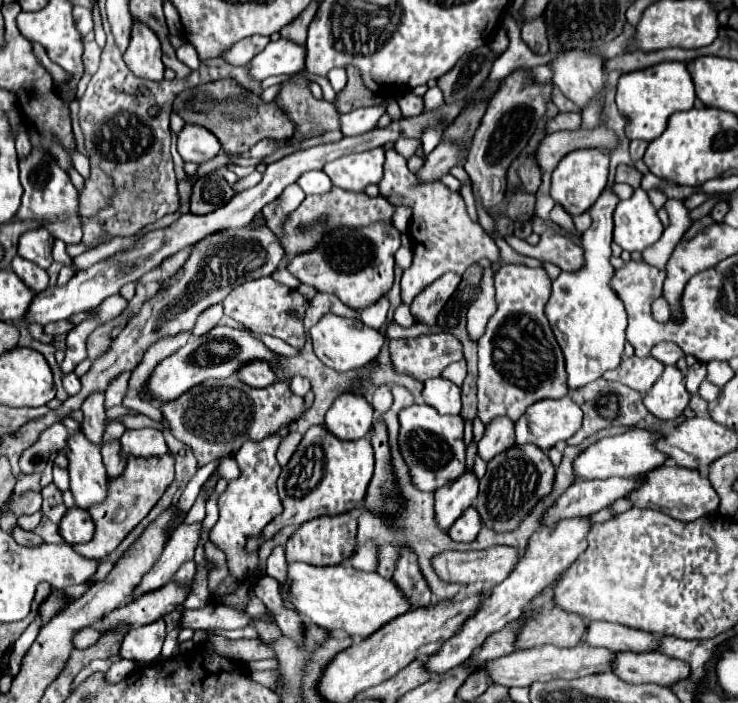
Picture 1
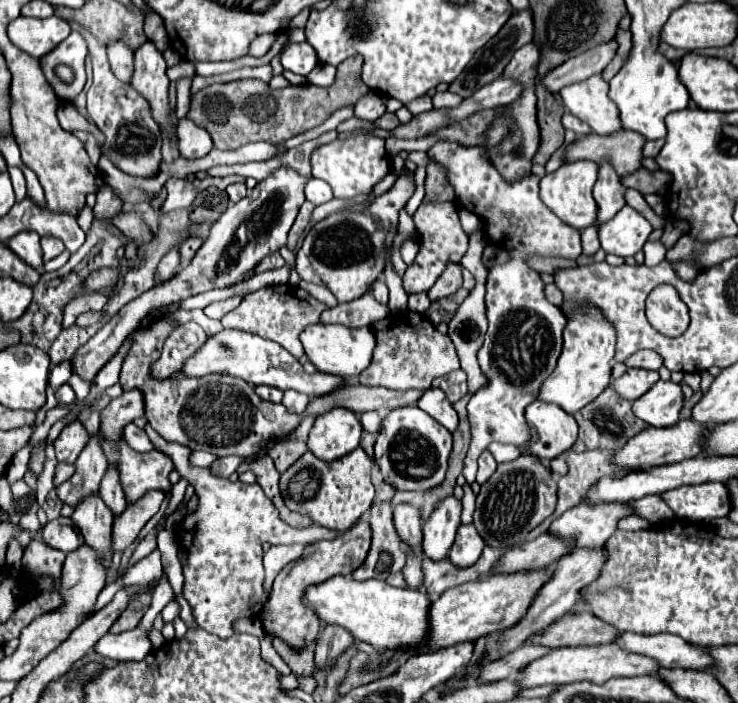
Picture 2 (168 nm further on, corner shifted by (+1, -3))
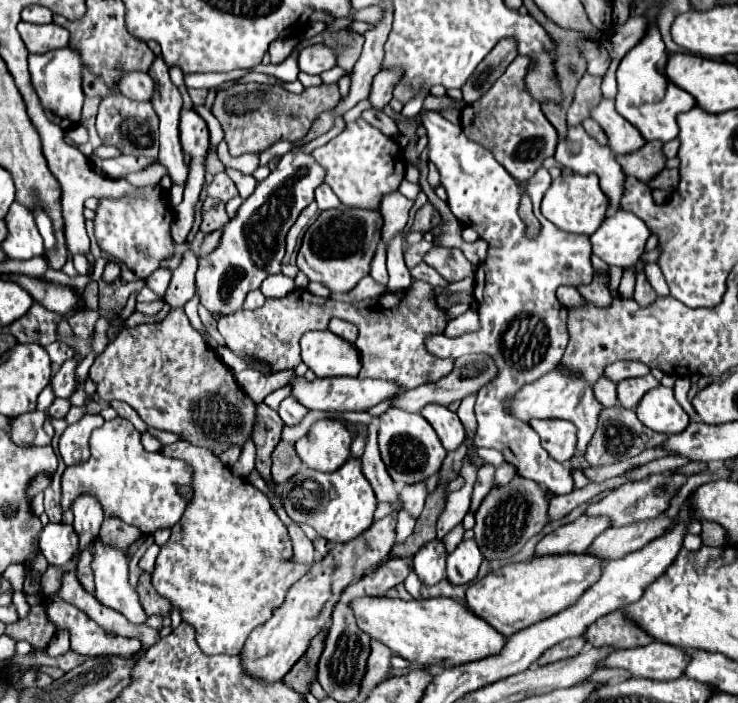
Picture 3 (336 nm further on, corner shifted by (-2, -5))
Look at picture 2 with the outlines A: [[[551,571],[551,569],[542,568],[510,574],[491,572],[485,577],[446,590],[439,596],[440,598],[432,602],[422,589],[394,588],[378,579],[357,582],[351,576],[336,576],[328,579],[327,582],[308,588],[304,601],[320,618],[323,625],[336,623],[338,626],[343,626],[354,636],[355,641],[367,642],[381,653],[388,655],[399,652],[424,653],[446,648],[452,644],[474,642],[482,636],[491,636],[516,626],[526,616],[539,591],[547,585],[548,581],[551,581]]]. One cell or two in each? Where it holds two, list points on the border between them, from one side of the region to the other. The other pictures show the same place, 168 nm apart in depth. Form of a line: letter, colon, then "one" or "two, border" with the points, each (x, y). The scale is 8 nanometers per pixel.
A: two, border (431, 602), (428, 613), (429, 634), (426, 644), (420, 651)

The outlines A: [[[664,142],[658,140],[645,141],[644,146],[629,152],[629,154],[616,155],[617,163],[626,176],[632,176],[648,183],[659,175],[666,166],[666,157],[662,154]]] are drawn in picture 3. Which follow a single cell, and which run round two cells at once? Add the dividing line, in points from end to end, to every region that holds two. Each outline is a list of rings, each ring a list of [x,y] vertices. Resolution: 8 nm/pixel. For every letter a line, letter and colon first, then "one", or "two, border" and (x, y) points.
A: one

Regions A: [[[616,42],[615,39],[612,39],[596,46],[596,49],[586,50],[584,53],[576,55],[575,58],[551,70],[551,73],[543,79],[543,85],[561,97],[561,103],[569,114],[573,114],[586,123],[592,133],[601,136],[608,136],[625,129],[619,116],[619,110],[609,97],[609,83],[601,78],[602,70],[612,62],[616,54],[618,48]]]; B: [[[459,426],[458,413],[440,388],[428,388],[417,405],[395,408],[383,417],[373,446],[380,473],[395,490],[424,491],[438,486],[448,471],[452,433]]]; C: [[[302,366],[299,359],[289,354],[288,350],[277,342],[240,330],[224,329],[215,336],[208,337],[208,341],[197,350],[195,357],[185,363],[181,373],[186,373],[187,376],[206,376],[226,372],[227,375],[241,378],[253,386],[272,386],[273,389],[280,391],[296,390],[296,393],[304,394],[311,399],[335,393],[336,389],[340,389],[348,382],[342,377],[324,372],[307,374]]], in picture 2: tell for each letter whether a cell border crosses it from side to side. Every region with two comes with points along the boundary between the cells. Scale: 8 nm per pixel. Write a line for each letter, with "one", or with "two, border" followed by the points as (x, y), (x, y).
A: two, border (600, 75), (595, 74), (580, 81), (569, 83), (557, 95)
B: two, border (416, 405), (431, 415), (451, 433)
C: one

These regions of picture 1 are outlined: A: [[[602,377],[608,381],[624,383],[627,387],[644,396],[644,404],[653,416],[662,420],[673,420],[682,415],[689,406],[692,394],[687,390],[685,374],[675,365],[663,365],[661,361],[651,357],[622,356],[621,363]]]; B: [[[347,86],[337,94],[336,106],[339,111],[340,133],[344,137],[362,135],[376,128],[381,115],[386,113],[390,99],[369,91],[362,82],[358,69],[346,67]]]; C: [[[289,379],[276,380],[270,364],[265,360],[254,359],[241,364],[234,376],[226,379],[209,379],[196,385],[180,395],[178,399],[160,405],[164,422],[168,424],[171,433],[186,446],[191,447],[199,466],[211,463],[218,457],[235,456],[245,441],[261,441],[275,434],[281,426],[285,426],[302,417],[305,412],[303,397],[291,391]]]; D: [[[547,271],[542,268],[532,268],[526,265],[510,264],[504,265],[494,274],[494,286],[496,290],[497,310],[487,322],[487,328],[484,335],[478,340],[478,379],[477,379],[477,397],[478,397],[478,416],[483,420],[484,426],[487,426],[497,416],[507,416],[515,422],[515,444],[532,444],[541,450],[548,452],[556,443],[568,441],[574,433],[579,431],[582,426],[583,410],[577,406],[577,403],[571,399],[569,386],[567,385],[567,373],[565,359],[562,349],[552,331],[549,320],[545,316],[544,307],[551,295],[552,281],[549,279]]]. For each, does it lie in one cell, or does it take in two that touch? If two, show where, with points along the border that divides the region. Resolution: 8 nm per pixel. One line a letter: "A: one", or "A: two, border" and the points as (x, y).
A: two, border (666, 366), (650, 389), (643, 395)
B: two, border (386, 98), (379, 103), (354, 108), (340, 114)
C: two, border (234, 376), (246, 385), (254, 387), (263, 387), (276, 382)
D: two, border (569, 394), (567, 393), (560, 398), (549, 397), (536, 400), (518, 417), (516, 422)

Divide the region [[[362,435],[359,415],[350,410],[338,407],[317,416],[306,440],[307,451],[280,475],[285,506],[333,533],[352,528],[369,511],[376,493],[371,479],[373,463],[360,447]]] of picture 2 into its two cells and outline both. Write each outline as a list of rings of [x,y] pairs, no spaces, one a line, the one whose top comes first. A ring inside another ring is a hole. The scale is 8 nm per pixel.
[[[334,408],[316,417],[306,440],[307,451],[323,462],[333,462],[359,448],[362,435],[359,415]]]
[[[361,447],[333,462],[323,462],[306,451],[295,464],[280,475],[279,490],[290,511],[310,518],[313,525],[343,533],[365,515],[375,499],[376,486],[371,479],[372,461]]]

